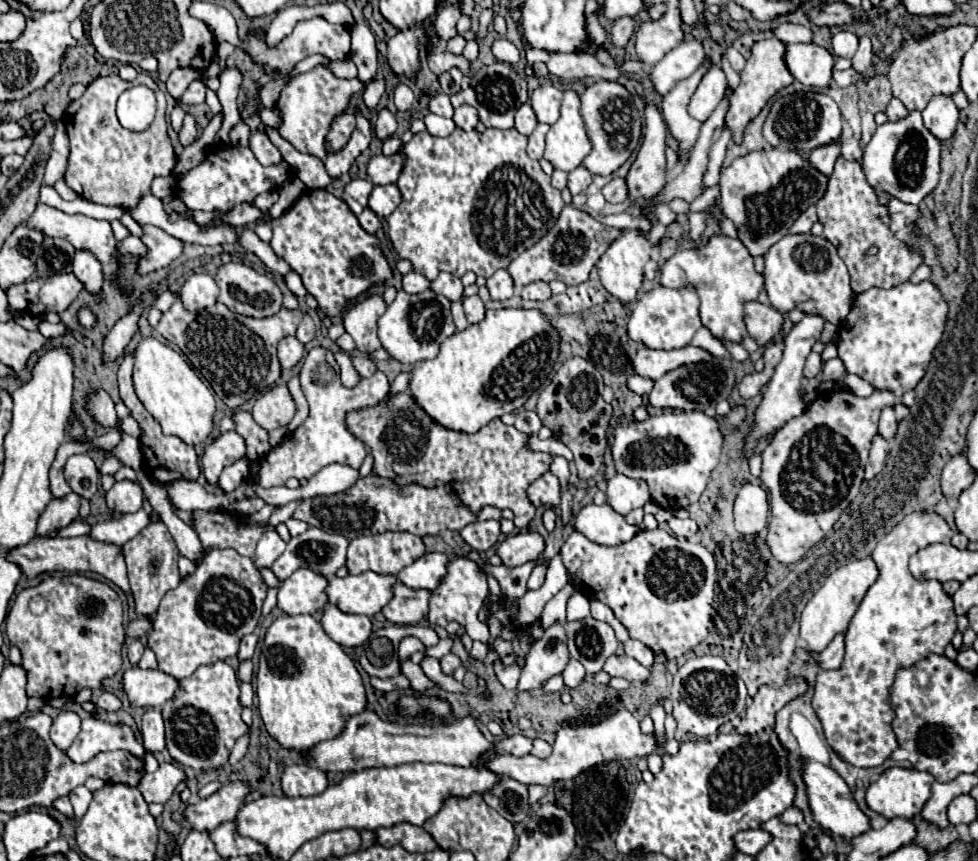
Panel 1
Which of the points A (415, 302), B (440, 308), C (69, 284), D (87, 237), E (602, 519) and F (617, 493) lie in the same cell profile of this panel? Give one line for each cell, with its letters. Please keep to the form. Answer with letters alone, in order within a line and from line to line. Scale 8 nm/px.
A B
C
D
E
F

